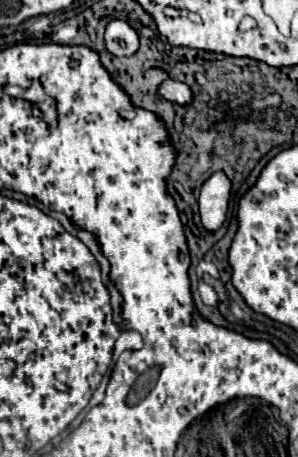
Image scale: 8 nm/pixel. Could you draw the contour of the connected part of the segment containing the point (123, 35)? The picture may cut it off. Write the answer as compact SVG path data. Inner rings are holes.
M118 20L118 40L122 40L122 44L126 46L126 52L134 54L138 50L138 34L122 20Z

